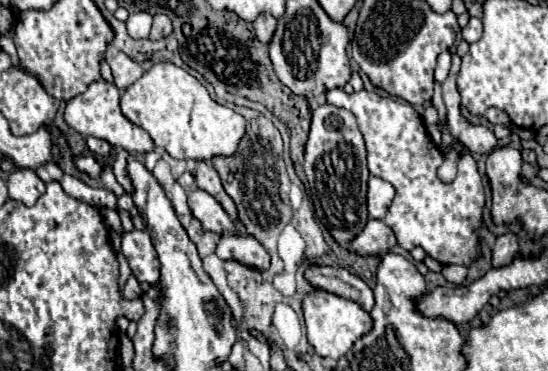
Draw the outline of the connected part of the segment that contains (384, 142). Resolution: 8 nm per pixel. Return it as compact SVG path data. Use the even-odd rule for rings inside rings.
M332 89L328 91L328 103L354 113L366 141L370 173L390 181L396 187L396 197L388 209L388 215L384 217L384 223L392 227L400 247L410 251L420 245L442 265L472 265L482 255L480 225L486 205L482 177L472 155L460 155L458 179L446 185L436 177L438 167L444 163L444 155L430 141L422 117L410 103L380 97L364 89L358 93Z

